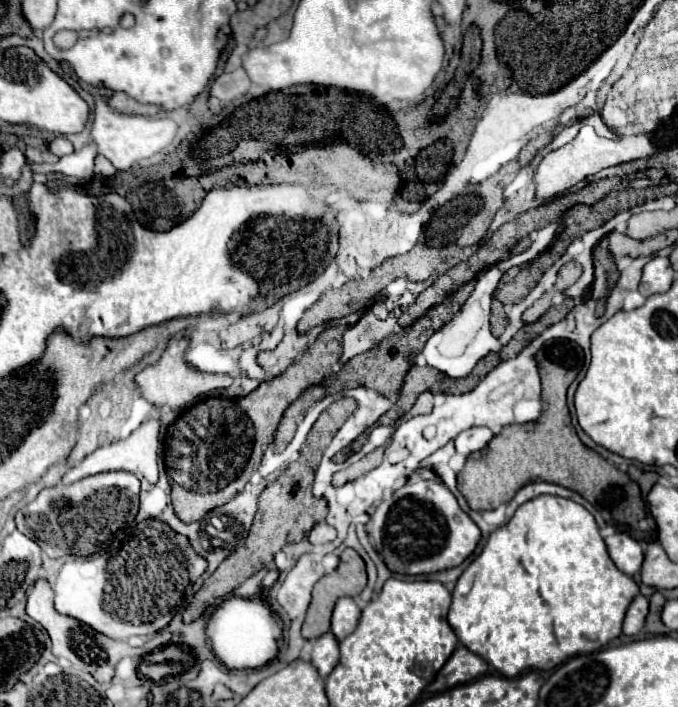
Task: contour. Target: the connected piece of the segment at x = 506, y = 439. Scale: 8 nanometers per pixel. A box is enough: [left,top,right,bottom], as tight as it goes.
[458,340,646,526]

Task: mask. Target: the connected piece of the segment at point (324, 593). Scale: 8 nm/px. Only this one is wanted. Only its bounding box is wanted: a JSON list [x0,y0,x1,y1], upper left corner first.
[302,548,366,640]

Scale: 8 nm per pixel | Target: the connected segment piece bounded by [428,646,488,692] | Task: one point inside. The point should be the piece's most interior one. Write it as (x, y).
(463, 666)

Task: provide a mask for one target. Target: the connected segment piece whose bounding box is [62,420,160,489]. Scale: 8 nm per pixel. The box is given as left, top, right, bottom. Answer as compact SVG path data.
M146 420L146 422L142 422L142 426L136 432L132 432L126 440L120 440L120 442L114 442L114 444L98 448L96 452L88 454L80 464L76 464L74 468L70 468L66 472L66 476L62 478L64 484L72 484L76 480L82 480L86 476L94 476L94 474L100 474L100 472L116 472L116 470L126 470L126 472L132 472L132 474L140 476L138 478L140 480L140 489L142 479L148 480L150 484L156 484L159 479L159 429L160 422L158 420Z

